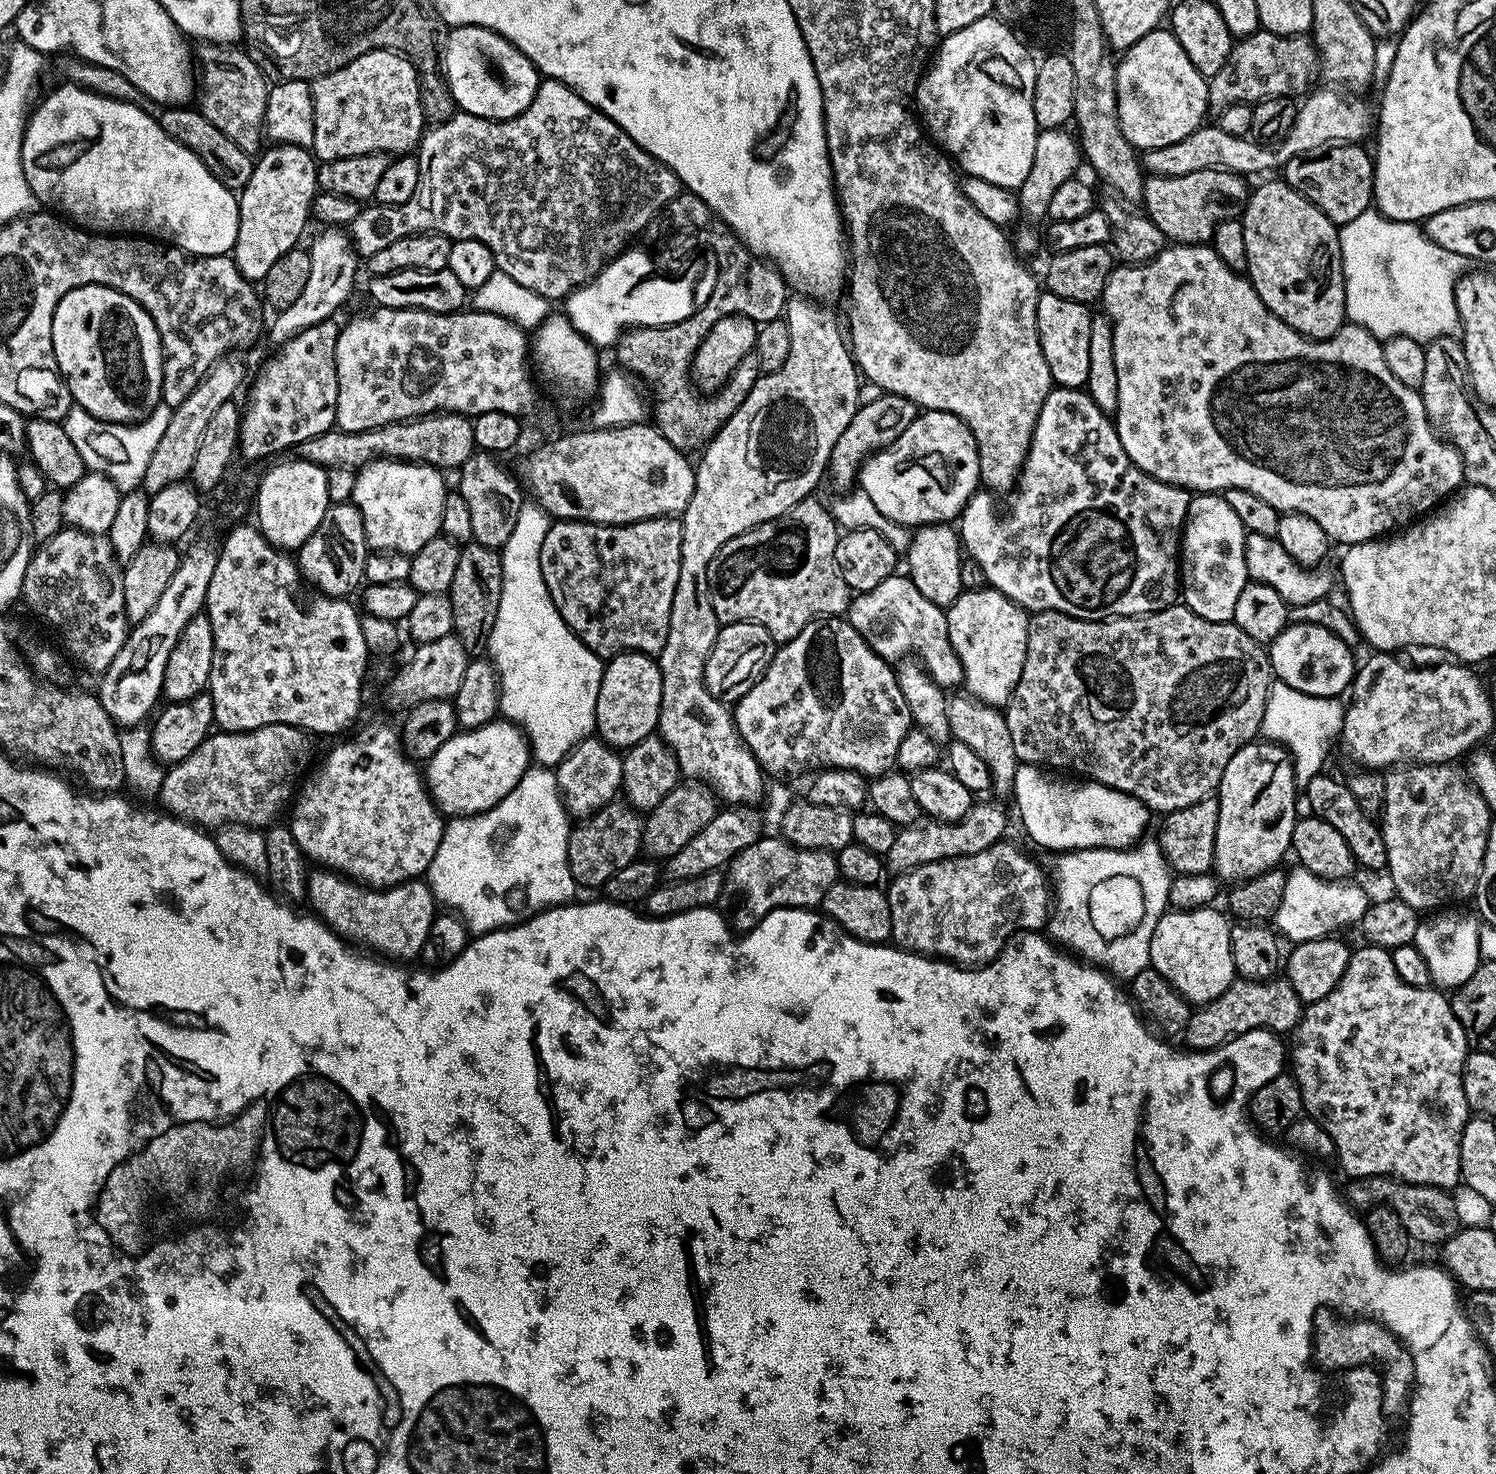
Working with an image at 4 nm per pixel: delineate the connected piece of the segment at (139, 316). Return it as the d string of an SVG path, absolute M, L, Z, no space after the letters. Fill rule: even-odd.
M91 284L70 290L62 298L62 302L58 302L58 306L54 310L52 349L54 350L56 367L59 368L60 375L64 377L68 385L68 393L72 395L75 407L86 410L94 418L115 424L137 424L139 420L146 419L162 402L160 395L162 394L162 374L164 373L164 351L160 345L160 335L147 310L138 302L134 302L134 298L122 294L118 288L110 288L106 284Z

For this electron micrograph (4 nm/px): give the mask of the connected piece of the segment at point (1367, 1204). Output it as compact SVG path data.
M1365 1176L1349 1179L1347 1183L1346 1199L1353 1209L1367 1210L1377 1206L1393 1208L1402 1218L1402 1226L1415 1243L1417 1240L1420 1244L1443 1245L1461 1227L1460 1212L1452 1201L1451 1191L1434 1186L1407 1184L1405 1180L1397 1180L1394 1176Z

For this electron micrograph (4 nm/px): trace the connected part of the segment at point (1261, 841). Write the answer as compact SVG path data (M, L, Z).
M1255 740L1234 754L1226 764L1219 779L1218 834L1214 834L1214 862L1212 867L1221 881L1239 882L1251 876L1262 874L1277 867L1284 855L1289 855L1292 846L1294 826L1298 819L1296 812L1296 774L1288 750L1272 741Z

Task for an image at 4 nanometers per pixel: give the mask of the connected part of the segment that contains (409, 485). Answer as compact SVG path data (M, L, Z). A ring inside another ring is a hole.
M375 460L373 464L367 464L357 471L351 503L362 514L364 537L368 540L369 549L411 554L422 550L430 538L441 535L442 502L446 485L440 476L443 475L439 468L431 468L429 464L408 464L404 460Z

